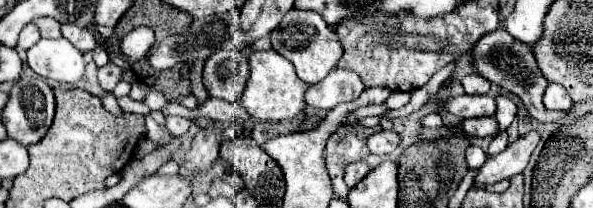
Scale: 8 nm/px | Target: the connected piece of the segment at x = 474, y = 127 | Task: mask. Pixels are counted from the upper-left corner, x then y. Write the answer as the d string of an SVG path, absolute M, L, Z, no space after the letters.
M495 116L463 120L463 132L469 136L479 136L479 138L495 136L499 132L499 122L495 120Z

